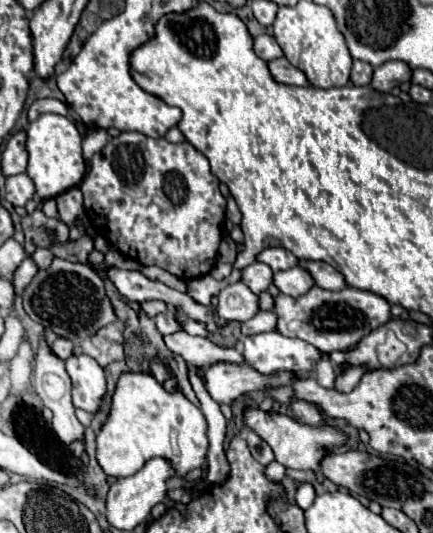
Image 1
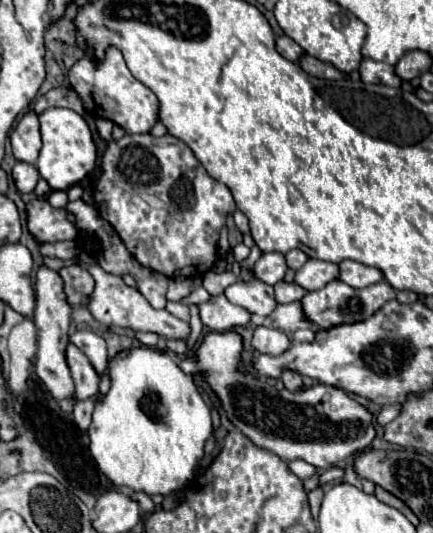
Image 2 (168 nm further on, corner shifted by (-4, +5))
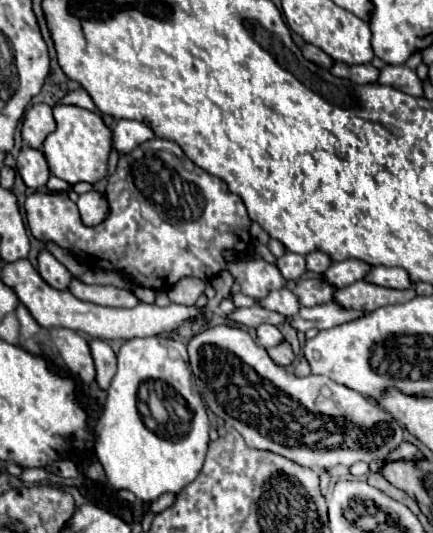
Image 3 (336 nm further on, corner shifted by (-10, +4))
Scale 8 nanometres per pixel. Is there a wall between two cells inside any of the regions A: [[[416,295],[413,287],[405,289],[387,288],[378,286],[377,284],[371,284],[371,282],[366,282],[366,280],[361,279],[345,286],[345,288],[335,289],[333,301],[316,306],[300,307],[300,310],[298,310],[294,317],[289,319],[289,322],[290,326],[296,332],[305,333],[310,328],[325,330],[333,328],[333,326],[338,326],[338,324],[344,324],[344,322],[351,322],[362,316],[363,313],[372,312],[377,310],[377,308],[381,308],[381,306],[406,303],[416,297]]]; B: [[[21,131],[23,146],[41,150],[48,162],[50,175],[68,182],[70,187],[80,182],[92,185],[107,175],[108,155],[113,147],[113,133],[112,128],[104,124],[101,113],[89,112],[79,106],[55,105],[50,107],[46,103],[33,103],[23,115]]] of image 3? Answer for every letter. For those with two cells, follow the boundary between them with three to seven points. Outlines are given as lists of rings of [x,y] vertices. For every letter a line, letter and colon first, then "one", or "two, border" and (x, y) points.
A: two, border (332, 301), (335, 301), (344, 308), (355, 309), (362, 313)
B: two, border (53, 107), (52, 117), (55, 127), (43, 140), (41, 149)

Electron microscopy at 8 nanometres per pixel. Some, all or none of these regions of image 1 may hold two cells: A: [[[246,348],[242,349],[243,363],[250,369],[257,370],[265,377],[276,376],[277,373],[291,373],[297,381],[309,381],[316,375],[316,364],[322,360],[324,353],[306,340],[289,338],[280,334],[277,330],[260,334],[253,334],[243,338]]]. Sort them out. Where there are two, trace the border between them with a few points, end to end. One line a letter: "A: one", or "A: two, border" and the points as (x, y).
A: one

